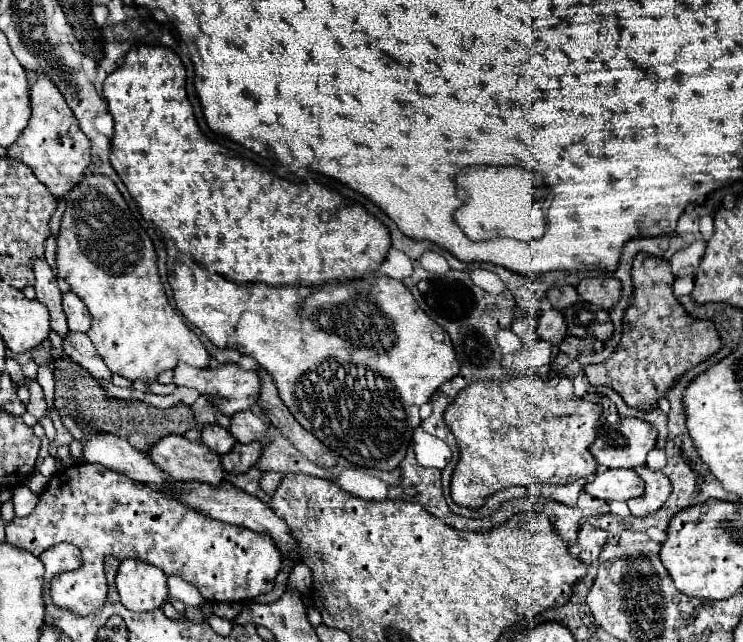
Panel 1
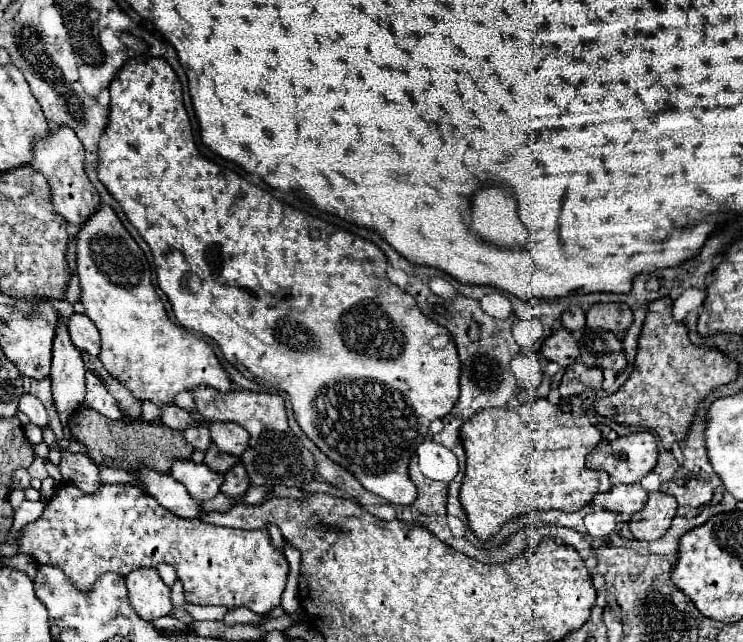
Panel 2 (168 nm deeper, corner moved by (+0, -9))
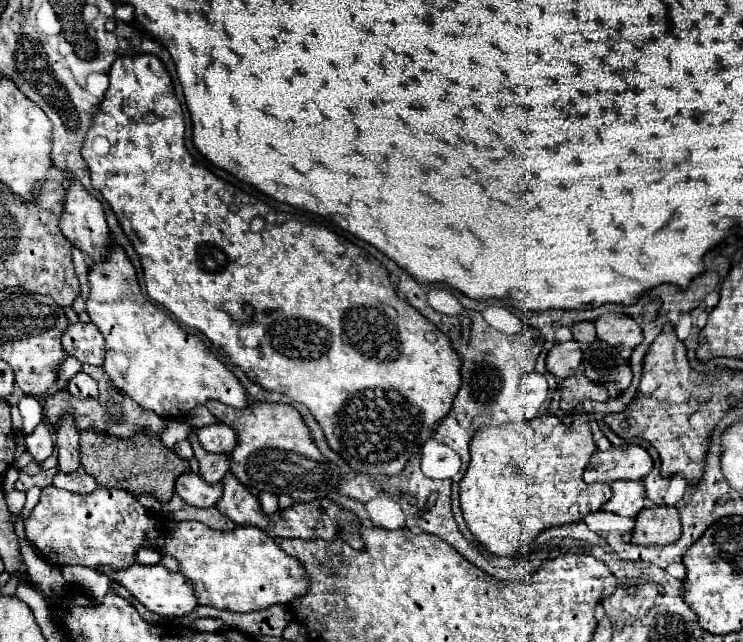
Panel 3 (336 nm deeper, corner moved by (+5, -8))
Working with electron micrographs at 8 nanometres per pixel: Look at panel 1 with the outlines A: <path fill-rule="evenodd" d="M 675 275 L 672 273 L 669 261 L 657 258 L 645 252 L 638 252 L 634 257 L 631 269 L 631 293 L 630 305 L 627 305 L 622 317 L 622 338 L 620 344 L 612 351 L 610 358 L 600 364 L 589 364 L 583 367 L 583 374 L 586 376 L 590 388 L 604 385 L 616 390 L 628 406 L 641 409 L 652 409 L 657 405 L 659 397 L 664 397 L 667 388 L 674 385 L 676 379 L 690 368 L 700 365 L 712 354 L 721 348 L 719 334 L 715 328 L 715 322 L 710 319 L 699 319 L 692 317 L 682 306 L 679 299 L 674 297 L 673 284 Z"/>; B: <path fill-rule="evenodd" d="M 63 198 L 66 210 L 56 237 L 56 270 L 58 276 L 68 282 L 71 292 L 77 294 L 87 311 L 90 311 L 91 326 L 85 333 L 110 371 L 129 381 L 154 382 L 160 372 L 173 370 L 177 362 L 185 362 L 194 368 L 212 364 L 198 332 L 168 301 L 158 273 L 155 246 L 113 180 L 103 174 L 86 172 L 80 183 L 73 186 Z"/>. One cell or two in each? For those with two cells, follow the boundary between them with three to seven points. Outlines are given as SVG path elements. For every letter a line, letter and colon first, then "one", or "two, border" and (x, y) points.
A: one
B: one

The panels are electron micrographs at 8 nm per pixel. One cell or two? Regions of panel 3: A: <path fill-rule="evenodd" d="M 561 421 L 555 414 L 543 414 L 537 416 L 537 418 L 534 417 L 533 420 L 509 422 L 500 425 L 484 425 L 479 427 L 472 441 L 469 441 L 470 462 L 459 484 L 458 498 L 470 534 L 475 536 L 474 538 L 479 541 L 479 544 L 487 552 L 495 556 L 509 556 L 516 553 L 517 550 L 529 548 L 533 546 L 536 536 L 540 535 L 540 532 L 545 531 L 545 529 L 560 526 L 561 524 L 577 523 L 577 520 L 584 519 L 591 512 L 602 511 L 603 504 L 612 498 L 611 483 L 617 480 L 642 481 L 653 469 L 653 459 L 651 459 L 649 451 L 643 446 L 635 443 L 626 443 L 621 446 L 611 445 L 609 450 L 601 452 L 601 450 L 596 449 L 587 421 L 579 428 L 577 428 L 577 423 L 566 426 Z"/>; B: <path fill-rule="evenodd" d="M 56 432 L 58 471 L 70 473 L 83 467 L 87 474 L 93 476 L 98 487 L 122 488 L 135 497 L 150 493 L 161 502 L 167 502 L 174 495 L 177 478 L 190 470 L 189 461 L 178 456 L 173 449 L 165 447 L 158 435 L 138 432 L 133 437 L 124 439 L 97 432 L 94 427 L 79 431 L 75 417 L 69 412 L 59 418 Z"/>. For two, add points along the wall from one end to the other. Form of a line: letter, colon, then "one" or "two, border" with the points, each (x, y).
A: two, border (596, 449), (586, 463), (582, 479), (585, 482), (604, 482), (610, 484)
B: two, border (80, 431), (78, 448), (80, 466)

